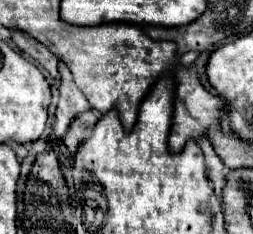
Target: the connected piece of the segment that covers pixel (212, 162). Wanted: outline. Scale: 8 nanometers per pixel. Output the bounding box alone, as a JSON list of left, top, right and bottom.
[200,140,226,198]

